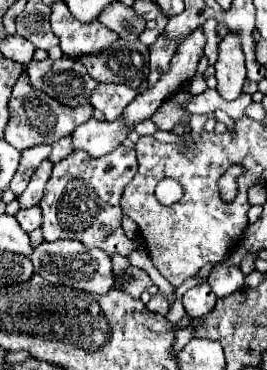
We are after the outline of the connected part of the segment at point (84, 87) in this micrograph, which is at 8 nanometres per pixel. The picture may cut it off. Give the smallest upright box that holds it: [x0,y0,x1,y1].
[24,58,98,106]

